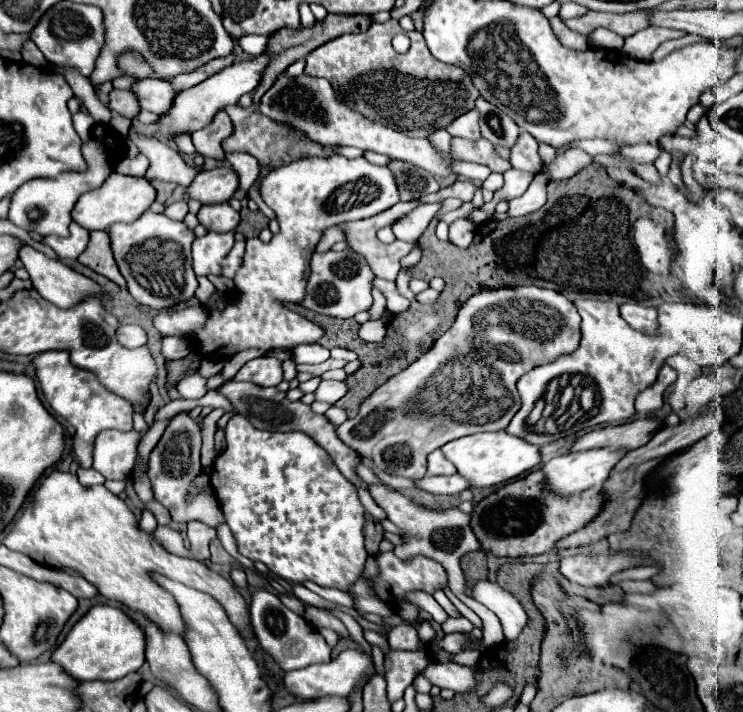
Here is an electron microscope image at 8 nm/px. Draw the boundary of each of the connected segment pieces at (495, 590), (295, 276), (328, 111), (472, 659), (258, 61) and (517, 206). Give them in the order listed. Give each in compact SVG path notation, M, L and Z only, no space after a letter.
M488 578L478 580L472 596L500 618L506 640L518 638L518 634L528 624L528 614L520 600L498 582L491 582Z
M332 156L332 158L302 158L296 162L290 162L282 168L272 170L260 184L260 196L268 204L268 208L274 210L276 220L280 224L280 232L272 236L268 244L262 240L246 240L246 254L242 260L240 270L234 276L234 292L228 294L224 310L210 310L208 320L202 328L194 332L196 352L210 360L228 360L234 354L258 348L258 350L274 350L274 348L286 348L294 350L300 344L314 344L324 336L324 330L316 326L314 322L306 320L304 316L288 310L284 304L300 304L304 300L306 282L308 282L308 264L316 250L316 244L320 242L320 236L326 228L350 220L362 220L368 216L374 216L378 212L384 212L386 208L394 206L398 198L398 186L392 176L392 170L388 166L376 166L370 164L366 158L354 158L348 160L344 156Z
M286 74L278 76L278 86L272 86L260 100L260 112L270 116L272 120L276 122L284 122L284 124L290 124L292 128L308 134L312 140L316 142L322 142L322 144L338 144L338 146L356 146L356 148L362 148L362 150L372 150L372 152L378 152L378 154L388 154L392 158L398 158L398 160L406 160L406 162L412 162L424 170L428 170L430 174L434 176L450 176L452 172L448 170L446 166L446 158L450 156L442 156L426 138L408 138L392 128L384 128L382 124L376 124L376 122L370 122L368 118L364 118L360 112L348 108L344 102L336 100L334 96L334 90L332 86L328 84L328 80L324 78L308 78L306 74L298 76L298 78L290 78Z
M467 650L458 654L452 654L450 656L450 661L453 661L454 663L464 665L464 666L473 666L478 662L481 654L479 651L476 650Z
M264 52L264 54L256 56L256 58L250 58L250 60L234 62L228 68L222 68L220 72L212 74L204 82L200 82L200 84L196 84L196 86L192 86L188 90L178 92L176 98L174 98L172 108L164 116L160 116L162 132L174 136L178 132L196 132L196 130L204 128L214 118L216 112L224 110L230 104L236 104L242 94L252 92L260 84L262 72L268 66L268 62L270 62L270 54L268 52Z
M544 172L536 174L534 180L530 182L528 190L518 196L508 200L508 216L524 216L530 212L540 210L546 204L546 184L548 184L548 176Z

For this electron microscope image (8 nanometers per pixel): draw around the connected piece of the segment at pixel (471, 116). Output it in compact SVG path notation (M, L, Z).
M470 110L462 116L458 116L452 124L446 128L452 136L468 138L468 140L480 140L480 126L478 126L478 112Z

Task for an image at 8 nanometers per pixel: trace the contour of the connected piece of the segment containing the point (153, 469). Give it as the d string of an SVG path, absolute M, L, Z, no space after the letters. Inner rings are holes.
M188 414L174 416L170 426L166 428L166 432L162 434L160 442L156 444L156 448L150 452L148 476L152 480L152 488L154 488L156 500L170 510L174 522L197 520L216 528L226 523L226 520L212 492L202 492L190 504L186 504L186 500L184 500L186 488L190 486L190 482L194 480L194 476L202 468L200 466L200 448L202 448L202 432L200 432L198 422L192 420Z

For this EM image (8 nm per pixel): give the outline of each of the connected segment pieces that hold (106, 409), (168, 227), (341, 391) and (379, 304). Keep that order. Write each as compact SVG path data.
M68 352L38 354L34 360L34 366L36 366L36 376L40 380L42 392L50 408L76 430L74 454L82 468L92 466L94 440L102 430L120 430L120 432L132 430L132 406L124 398L108 392L92 372L76 368L70 362Z
M146 210L130 224L112 224L110 236L118 268L128 280L128 290L138 304L162 310L194 296L198 280L192 270L190 248L196 236L184 222Z
M322 380L318 390L314 392L316 394L316 400L322 400L322 402L336 402L340 400L344 394L348 392L348 386L344 382L336 382L336 380Z
M372 290L372 296L374 296L374 304L368 312L370 312L370 320L378 320L386 312L386 296L380 290Z

